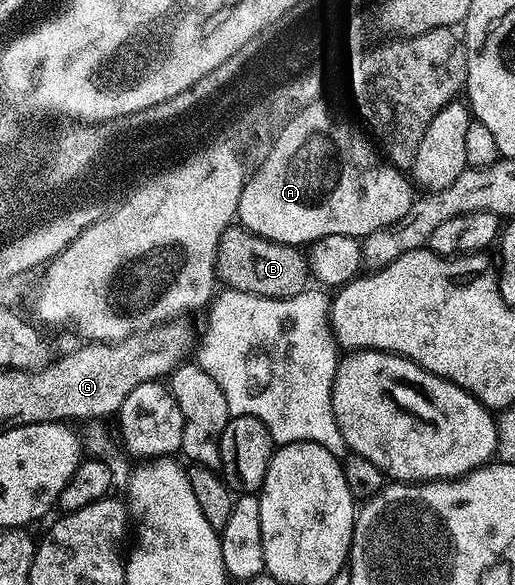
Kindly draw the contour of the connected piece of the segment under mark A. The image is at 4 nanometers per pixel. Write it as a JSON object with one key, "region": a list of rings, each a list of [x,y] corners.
{"region":[[[322,103],[308,104],[289,115],[275,135],[264,160],[245,179],[238,220],[255,236],[297,246],[310,246],[316,240],[326,238],[326,234],[363,238],[374,230],[382,230],[398,222],[398,218],[403,218],[406,210],[410,210],[414,199],[413,181],[396,165],[382,158],[363,131],[360,133],[354,125],[339,120]]]}

